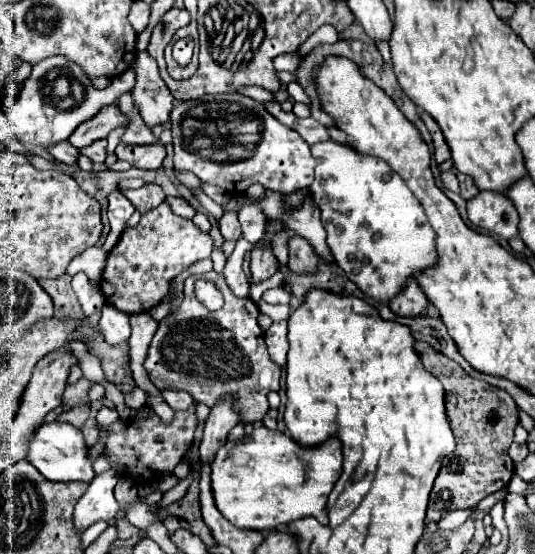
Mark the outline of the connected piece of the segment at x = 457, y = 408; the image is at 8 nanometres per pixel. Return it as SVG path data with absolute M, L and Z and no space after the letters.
M427 347L421 353L421 361L425 369L431 371L443 383L445 407L457 441L455 451L443 459L441 471L435 479L429 497L427 519L439 521L449 511L467 509L473 505L473 501L481 501L487 495L507 487L509 479L515 473L515 465L509 459L507 449L513 443L513 429L519 417L517 417L517 405L507 391L491 387L485 381L473 379L457 363L443 357L443 353Z

